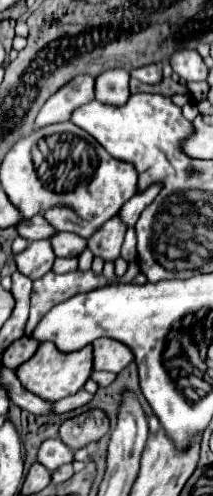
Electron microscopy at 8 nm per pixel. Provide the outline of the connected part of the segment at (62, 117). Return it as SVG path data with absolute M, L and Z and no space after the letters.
M77 75L77 79L71 79L71 83L65 83L61 91L57 91L53 97L47 99L43 109L39 111L35 119L35 127L41 129L45 125L63 123L69 121L71 113L89 103L95 97L95 79L91 75Z

